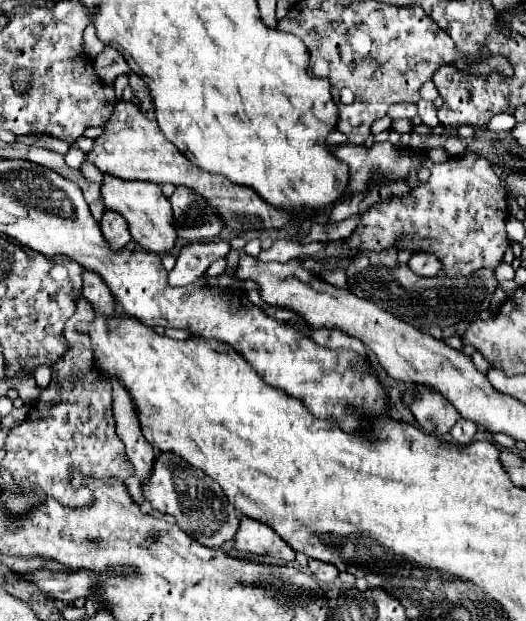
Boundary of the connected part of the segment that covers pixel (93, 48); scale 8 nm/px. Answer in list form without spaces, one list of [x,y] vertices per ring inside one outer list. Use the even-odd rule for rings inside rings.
[[[89,24],[83,34],[84,51],[89,57],[95,57],[105,48],[105,44],[97,38],[96,30],[93,24]]]

